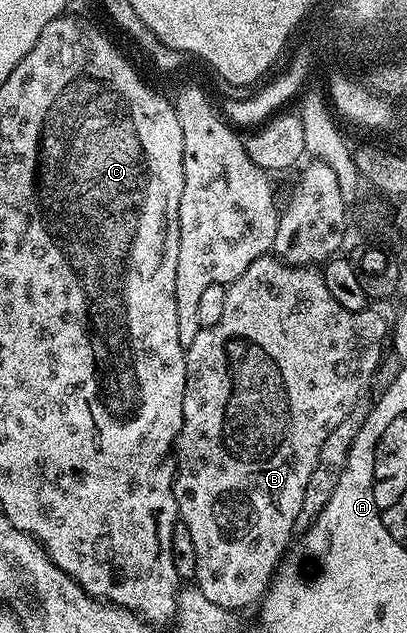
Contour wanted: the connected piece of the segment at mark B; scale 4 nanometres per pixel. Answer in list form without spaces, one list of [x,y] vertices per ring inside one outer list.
[[[273,255],[255,259],[255,263],[251,263],[243,275],[239,275],[239,279],[227,286],[225,294],[227,304],[223,306],[219,321],[206,329],[201,328],[185,351],[187,379],[183,395],[183,423],[175,446],[173,494],[180,524],[191,531],[191,543],[195,543],[195,588],[203,591],[211,603],[230,611],[240,611],[248,605],[256,606],[265,596],[278,565],[290,548],[289,540],[297,529],[299,507],[303,507],[303,491],[307,491],[307,479],[311,479],[311,471],[315,471],[319,447],[323,447],[327,435],[331,435],[331,431],[335,431],[335,427],[339,427],[339,423],[351,415],[357,402],[366,396],[365,388],[370,388],[375,371],[382,365],[391,325],[388,320],[385,322],[383,314],[376,313],[376,308],[370,307],[356,313],[347,311],[347,307],[339,307],[331,291],[327,291],[320,268],[286,265]]]

